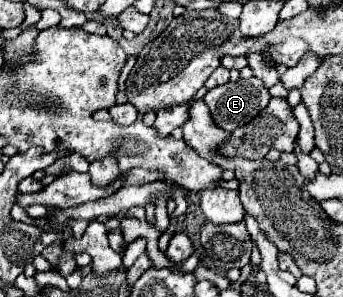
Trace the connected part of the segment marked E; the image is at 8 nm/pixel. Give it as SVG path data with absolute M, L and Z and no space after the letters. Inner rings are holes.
M257 77L241 79L237 83L219 85L203 97L203 101L211 109L213 121L227 131L233 131L241 125L247 125L259 111L263 111L269 103L271 95L263 87L263 81Z

